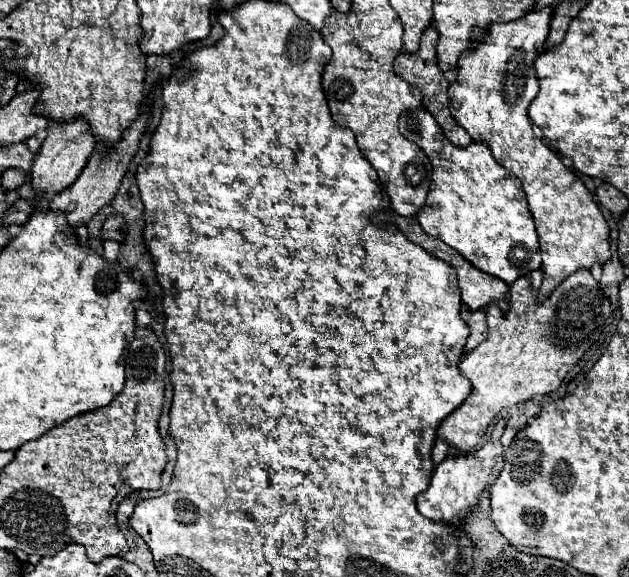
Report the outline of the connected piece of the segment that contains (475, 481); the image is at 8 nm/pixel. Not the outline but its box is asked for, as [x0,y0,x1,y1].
[416,431,502,523]

